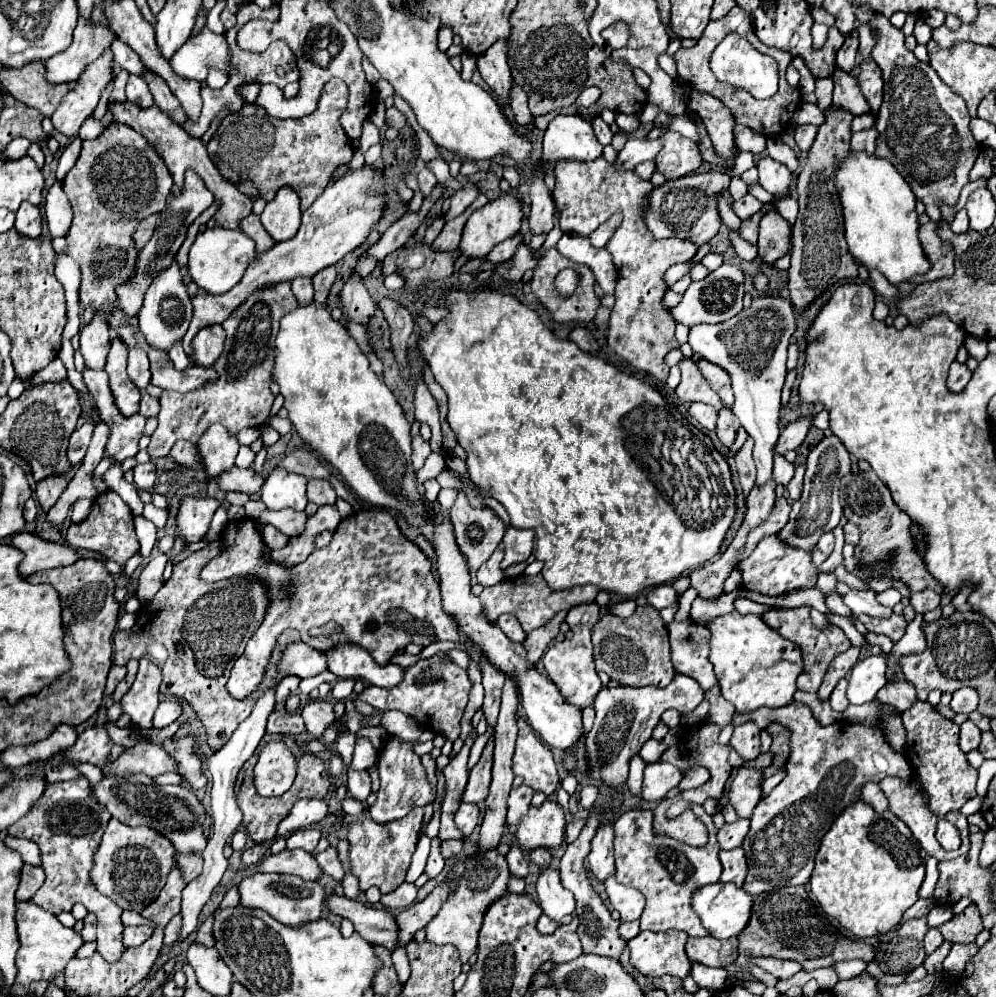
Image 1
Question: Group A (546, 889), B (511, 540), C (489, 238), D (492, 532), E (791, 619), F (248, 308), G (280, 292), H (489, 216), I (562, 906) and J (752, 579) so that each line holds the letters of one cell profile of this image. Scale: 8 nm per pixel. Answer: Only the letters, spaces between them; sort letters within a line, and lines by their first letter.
A I
B
C H
D
E
F G
J

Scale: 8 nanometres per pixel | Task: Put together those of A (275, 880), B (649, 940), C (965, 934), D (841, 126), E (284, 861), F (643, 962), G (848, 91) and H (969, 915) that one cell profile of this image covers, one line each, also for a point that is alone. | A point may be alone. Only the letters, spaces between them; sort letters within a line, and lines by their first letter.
A
B F
C H
D
E
G

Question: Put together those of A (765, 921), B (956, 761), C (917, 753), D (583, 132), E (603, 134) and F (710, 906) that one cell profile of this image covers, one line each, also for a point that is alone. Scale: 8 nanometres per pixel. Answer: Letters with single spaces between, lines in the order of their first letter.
A
B C
D
E
F

